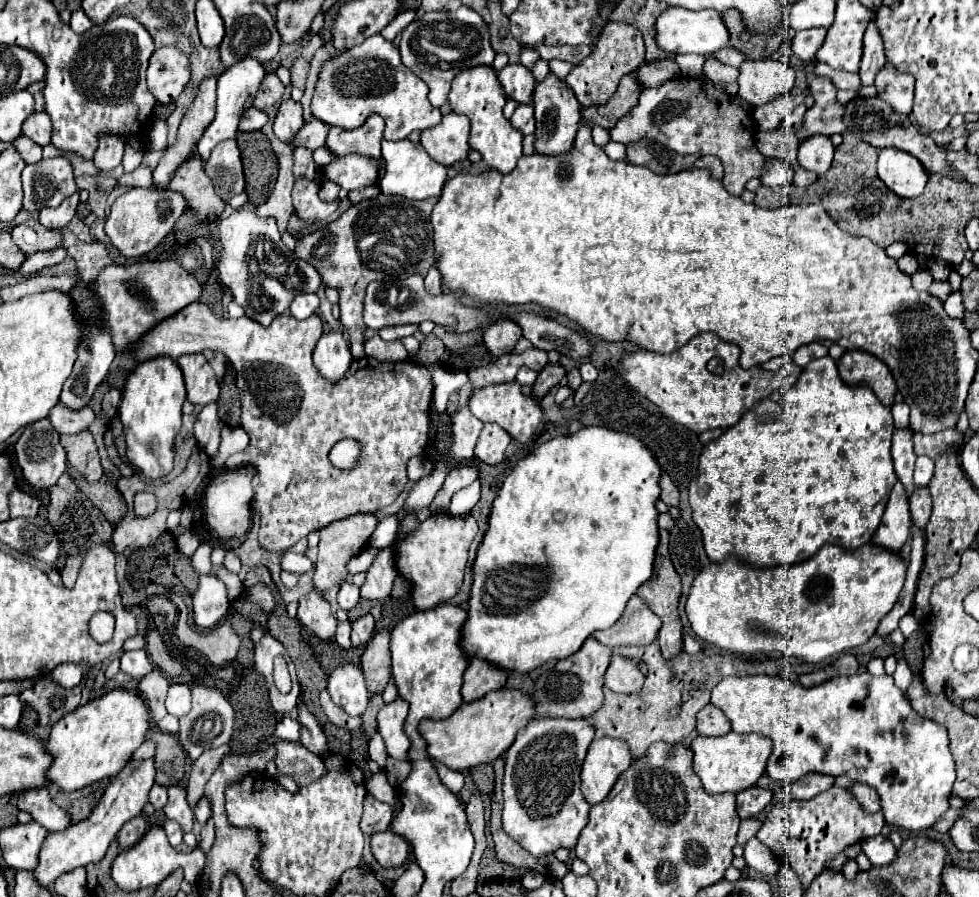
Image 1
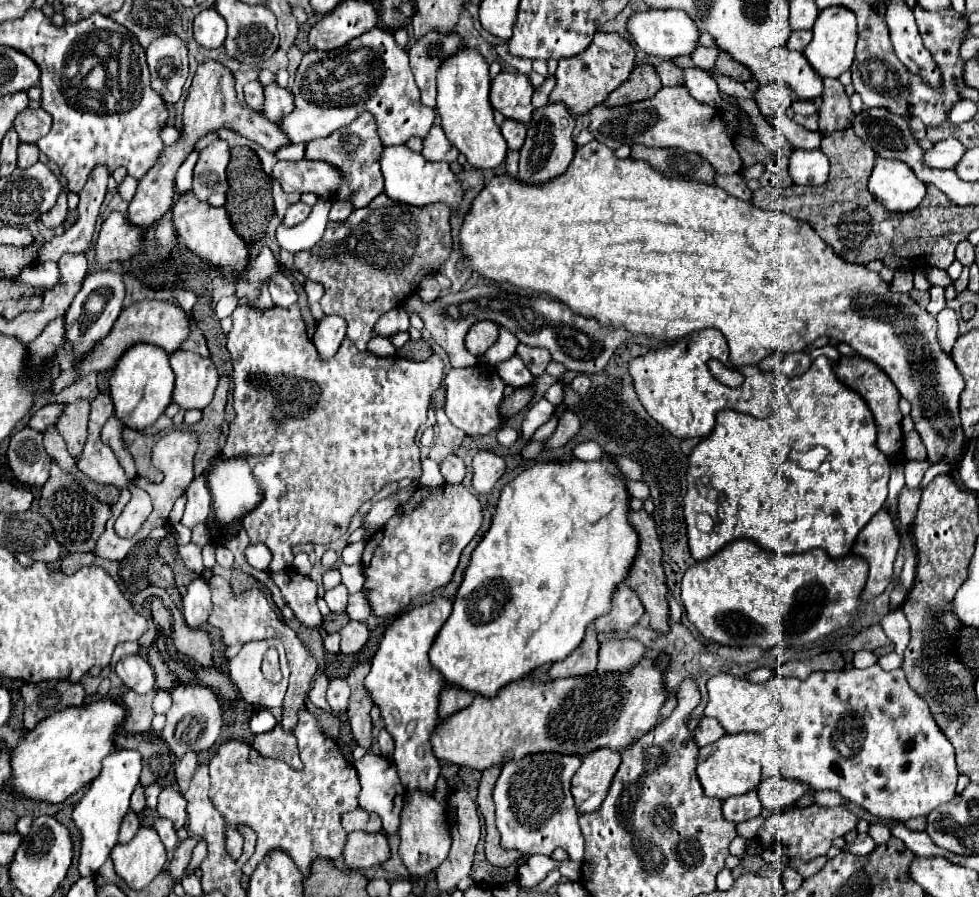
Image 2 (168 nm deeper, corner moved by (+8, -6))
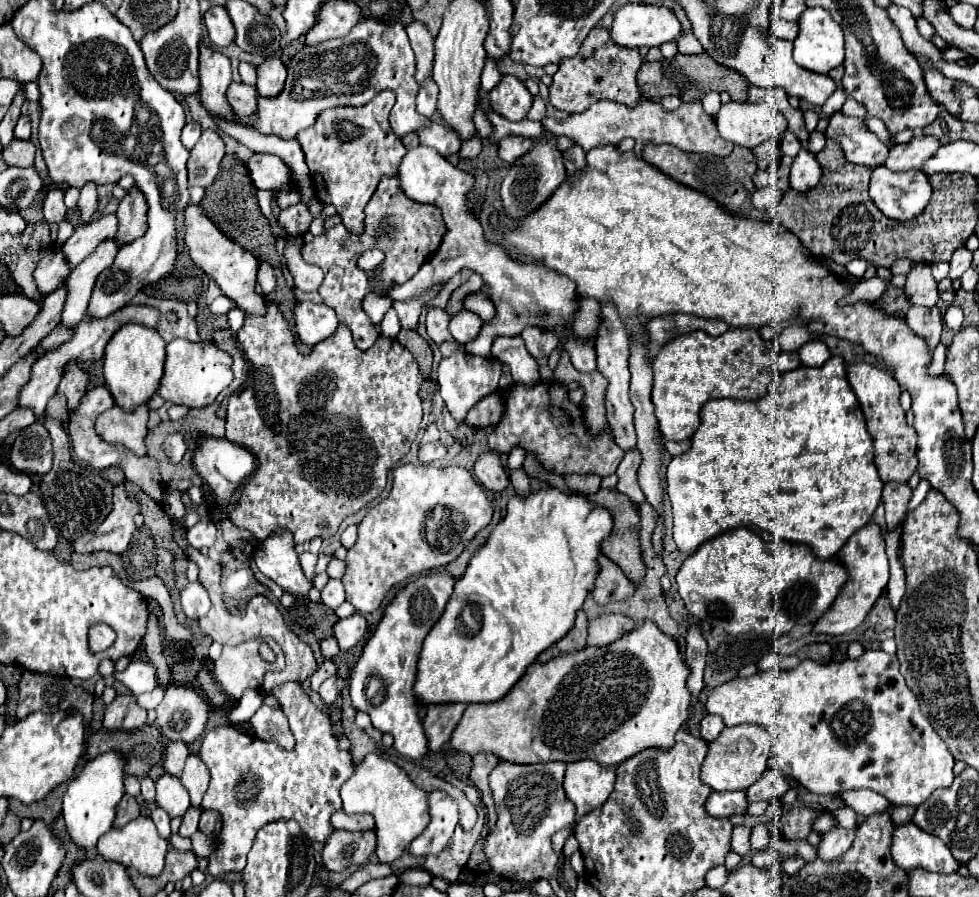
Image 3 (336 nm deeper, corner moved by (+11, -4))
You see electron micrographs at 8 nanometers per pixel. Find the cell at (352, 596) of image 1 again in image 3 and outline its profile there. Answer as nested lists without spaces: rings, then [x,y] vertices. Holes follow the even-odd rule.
[[[328,580],[328,584],[322,588],[322,602],[328,608],[336,610],[344,600],[346,598],[344,598],[344,586],[342,586],[342,582],[340,580]]]

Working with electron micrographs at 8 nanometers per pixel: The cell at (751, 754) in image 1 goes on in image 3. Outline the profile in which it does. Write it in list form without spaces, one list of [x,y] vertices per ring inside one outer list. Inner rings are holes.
[[[738,724],[738,726],[724,726],[720,738],[708,744],[708,754],[702,764],[702,780],[718,792],[726,790],[748,790],[762,772],[766,770],[766,760],[772,750],[772,738],[768,738],[768,730],[756,724]]]

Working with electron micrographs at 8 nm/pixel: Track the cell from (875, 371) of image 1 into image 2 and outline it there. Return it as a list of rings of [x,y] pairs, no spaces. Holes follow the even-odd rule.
[[[845,356],[839,360],[837,368],[835,368],[835,374],[837,378],[847,384],[851,390],[859,392],[859,396],[863,396],[863,400],[869,404],[873,416],[875,416],[875,424],[877,424],[877,446],[889,456],[901,456],[903,454],[903,434],[901,434],[901,418],[903,414],[899,412],[899,392],[897,388],[893,386],[893,382],[889,380],[889,376],[877,366],[873,364],[871,360],[867,358],[861,358],[861,356]]]

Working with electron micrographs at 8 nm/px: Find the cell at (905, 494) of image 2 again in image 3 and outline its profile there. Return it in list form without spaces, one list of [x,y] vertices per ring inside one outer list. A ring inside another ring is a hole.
[[[888,482],[882,488],[882,504],[886,510],[886,526],[892,530],[900,516],[906,512],[906,506],[910,502],[912,490],[908,484],[898,484],[898,482]]]

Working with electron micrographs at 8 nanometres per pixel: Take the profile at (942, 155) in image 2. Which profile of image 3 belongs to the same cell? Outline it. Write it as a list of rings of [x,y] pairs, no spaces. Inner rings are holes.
[[[914,136],[906,144],[892,146],[888,152],[888,158],[884,160],[884,166],[888,170],[910,170],[910,168],[922,168],[922,164],[938,150],[940,142],[932,136]]]

